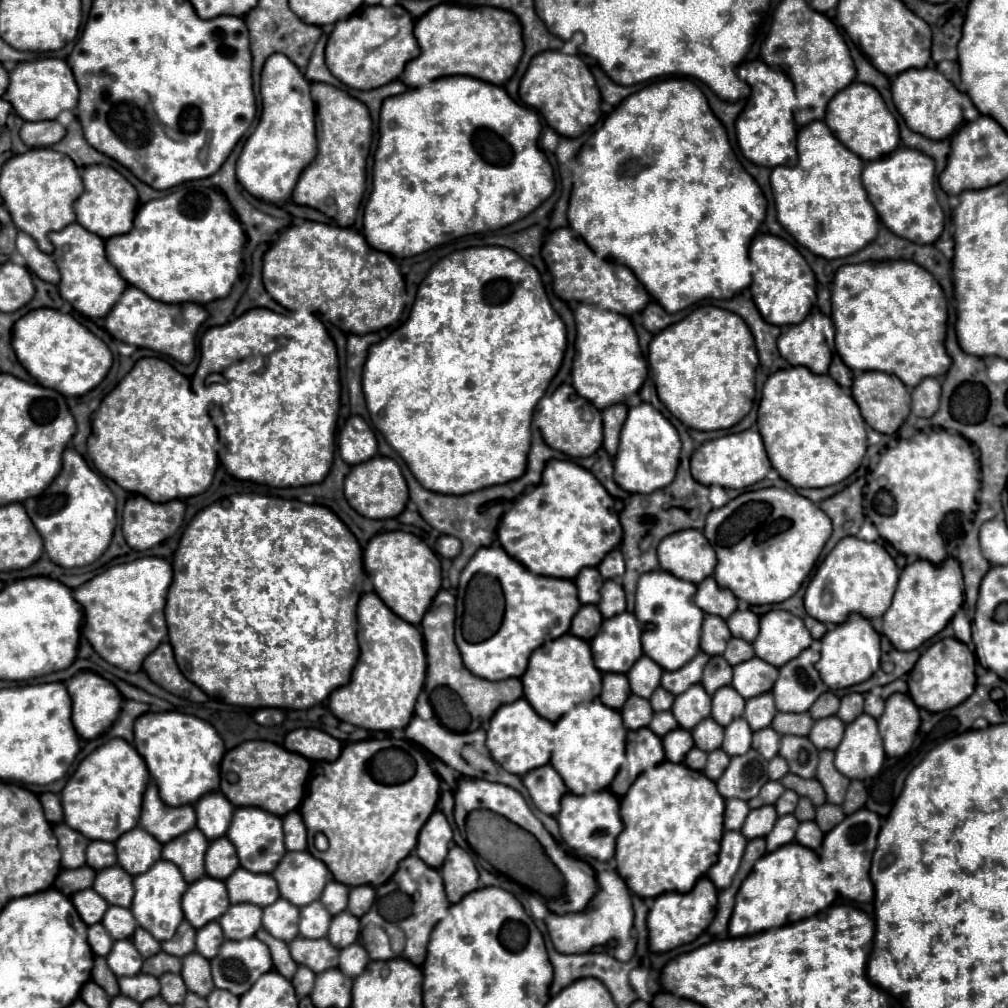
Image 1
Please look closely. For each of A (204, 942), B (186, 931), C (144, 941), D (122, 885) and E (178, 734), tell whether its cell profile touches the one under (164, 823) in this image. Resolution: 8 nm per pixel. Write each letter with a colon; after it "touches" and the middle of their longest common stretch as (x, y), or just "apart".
A: apart
B: apart
C: apart
D: apart
E: touches (167, 802)

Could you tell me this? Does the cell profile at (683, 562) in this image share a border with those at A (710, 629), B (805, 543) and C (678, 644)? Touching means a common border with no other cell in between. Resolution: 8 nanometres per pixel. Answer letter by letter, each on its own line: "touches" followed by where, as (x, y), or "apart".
A: apart
B: touches (712, 548)
C: touches (677, 576)

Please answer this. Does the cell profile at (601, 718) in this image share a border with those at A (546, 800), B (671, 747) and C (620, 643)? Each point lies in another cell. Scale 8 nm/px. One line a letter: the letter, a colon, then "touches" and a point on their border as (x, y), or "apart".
A: touches (559, 775)
B: apart
C: apart

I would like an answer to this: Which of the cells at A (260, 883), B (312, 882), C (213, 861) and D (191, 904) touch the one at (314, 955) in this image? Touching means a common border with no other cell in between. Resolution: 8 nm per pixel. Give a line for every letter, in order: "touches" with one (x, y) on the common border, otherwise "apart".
A: apart
B: apart
C: apart
D: apart

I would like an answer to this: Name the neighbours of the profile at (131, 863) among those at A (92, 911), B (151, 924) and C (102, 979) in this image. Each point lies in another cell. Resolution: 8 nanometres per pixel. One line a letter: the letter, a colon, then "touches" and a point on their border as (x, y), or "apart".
A: apart
B: touches (147, 870)
C: apart

